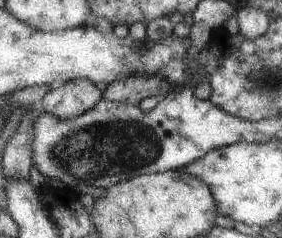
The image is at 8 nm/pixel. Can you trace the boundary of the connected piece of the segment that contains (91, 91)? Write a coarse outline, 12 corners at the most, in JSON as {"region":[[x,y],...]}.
{"region":[[89,79],[56,86],[40,104],[63,121],[104,97]]}

